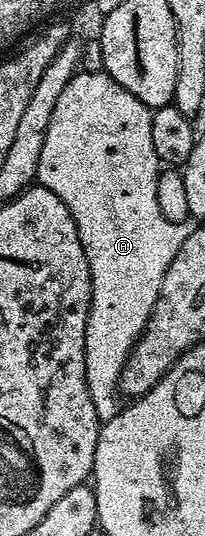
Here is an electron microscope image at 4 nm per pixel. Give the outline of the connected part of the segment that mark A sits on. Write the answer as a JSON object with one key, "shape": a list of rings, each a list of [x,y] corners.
{"shape":[[[80,70],[69,82],[69,86],[65,86],[65,90],[61,90],[61,98],[57,98],[57,106],[53,106],[53,118],[49,118],[49,130],[45,130],[45,146],[41,146],[38,183],[44,188],[53,190],[53,194],[57,194],[57,198],[61,198],[61,202],[65,202],[69,214],[73,214],[73,222],[77,226],[77,234],[81,238],[85,258],[89,262],[91,309],[85,326],[85,378],[89,386],[89,398],[93,398],[93,406],[97,410],[100,421],[111,420],[121,411],[120,397],[117,395],[119,375],[123,373],[123,367],[127,361],[127,355],[131,353],[131,348],[147,329],[151,311],[157,302],[157,294],[161,290],[161,278],[165,278],[165,270],[169,270],[169,262],[173,262],[173,258],[177,258],[177,250],[181,250],[189,231],[186,223],[169,222],[169,218],[165,218],[165,214],[161,214],[161,206],[157,206],[157,178],[161,171],[161,162],[157,158],[157,150],[153,150],[151,113],[152,109],[147,108],[145,102],[133,98],[133,94],[129,94],[129,90],[125,90],[125,86],[121,86],[106,72]]]}

